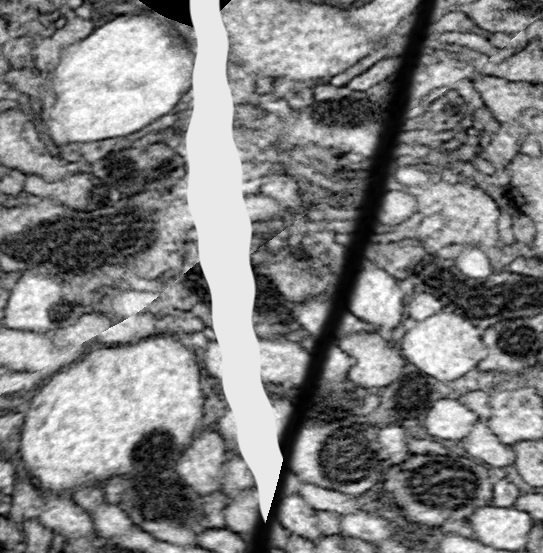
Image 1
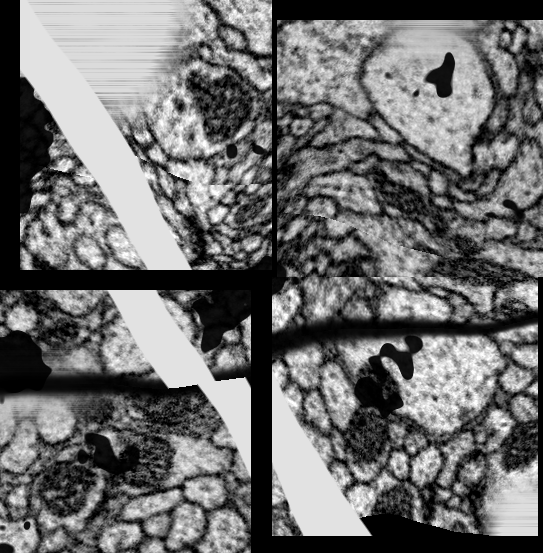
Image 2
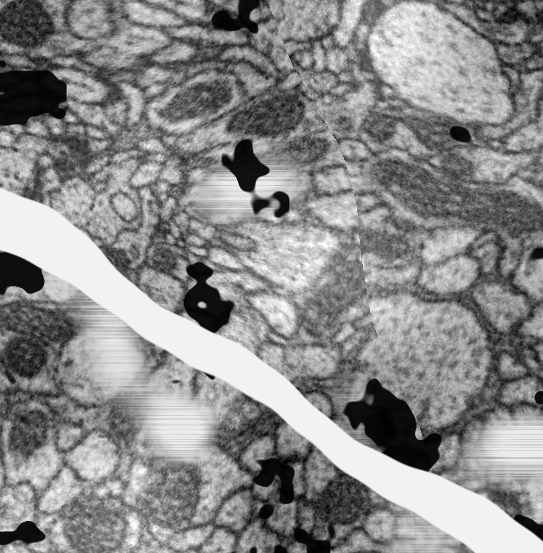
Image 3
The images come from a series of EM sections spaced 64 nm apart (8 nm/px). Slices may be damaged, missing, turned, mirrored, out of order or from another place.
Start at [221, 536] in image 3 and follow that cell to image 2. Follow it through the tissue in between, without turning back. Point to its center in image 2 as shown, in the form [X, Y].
[189, 520]

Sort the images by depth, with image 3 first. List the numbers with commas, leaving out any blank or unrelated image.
3, 1, 2

